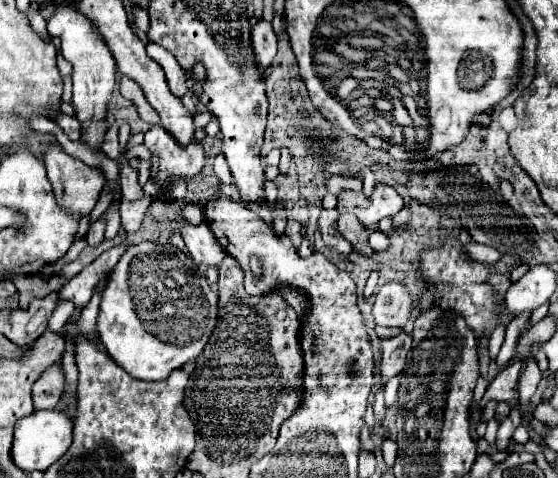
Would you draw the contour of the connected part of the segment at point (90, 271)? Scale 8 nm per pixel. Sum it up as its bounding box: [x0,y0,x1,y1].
[59,246,123,306]

